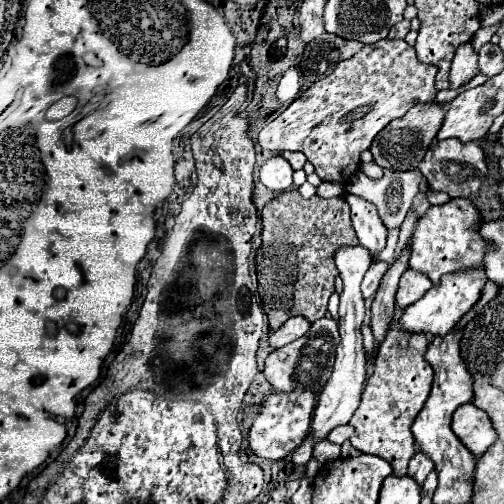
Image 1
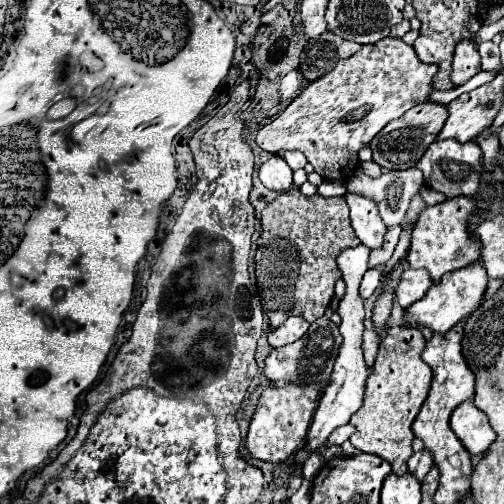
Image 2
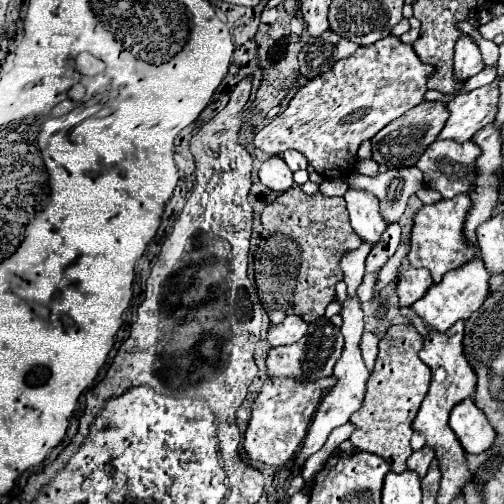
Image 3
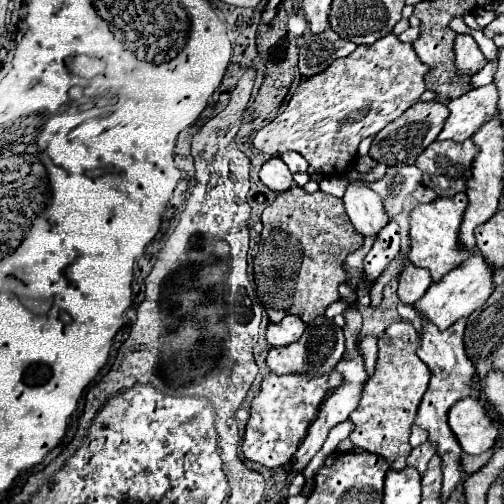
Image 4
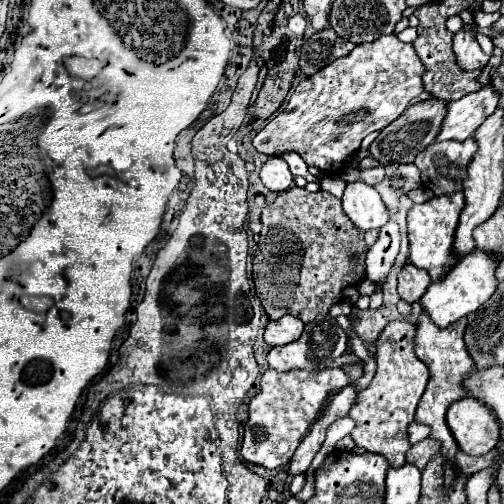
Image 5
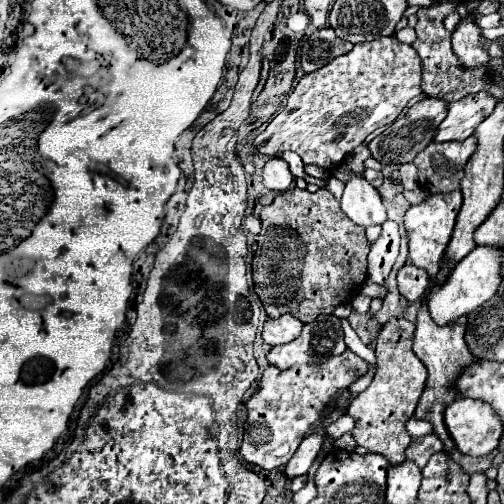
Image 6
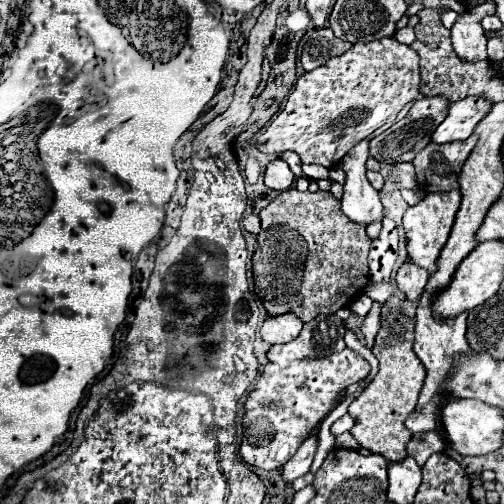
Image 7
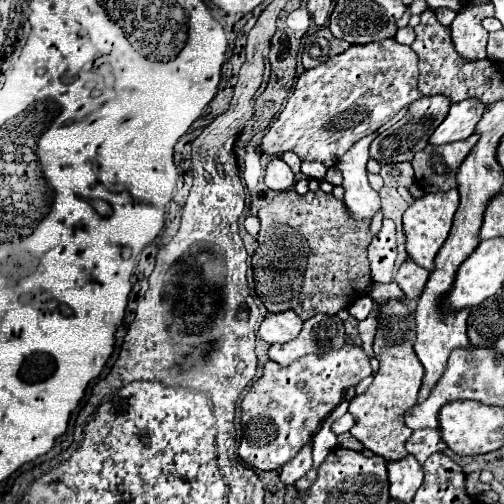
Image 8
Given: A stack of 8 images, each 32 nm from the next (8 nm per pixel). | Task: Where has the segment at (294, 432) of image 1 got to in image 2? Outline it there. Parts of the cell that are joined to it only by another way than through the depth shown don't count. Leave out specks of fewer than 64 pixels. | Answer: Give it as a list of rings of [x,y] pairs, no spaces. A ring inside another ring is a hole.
[[[324,380],[324,384],[308,384],[308,386],[296,386],[296,384],[286,384],[282,388],[274,384],[266,386],[258,398],[246,434],[246,448],[250,456],[270,464],[280,464],[286,462],[292,454],[296,454],[306,442],[306,434],[324,386],[328,386],[328,380]]]

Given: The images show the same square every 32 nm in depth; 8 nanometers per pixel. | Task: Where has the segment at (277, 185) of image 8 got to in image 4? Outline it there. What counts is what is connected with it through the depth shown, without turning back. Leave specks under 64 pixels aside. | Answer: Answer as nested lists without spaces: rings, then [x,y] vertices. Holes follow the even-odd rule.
[[[270,158],[260,168],[260,180],[274,192],[284,192],[292,186],[292,172],[284,164],[282,158]]]

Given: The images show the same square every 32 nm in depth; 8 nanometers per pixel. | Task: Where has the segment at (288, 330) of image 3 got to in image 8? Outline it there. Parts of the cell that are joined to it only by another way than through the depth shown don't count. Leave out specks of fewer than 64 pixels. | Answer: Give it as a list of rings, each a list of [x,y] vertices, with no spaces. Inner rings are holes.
[[[286,310],[278,314],[266,314],[266,318],[260,322],[258,332],[268,344],[276,344],[296,338],[300,330],[302,330],[302,320],[296,316],[296,312]]]

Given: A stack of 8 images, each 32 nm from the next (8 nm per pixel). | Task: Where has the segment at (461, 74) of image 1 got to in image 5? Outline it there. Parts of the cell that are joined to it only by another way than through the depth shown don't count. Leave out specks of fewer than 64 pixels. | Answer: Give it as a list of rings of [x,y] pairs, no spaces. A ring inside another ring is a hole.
[[[464,24],[464,28],[454,34],[454,54],[456,54],[458,66],[462,70],[484,68],[490,60],[490,56],[482,52],[482,48],[476,40],[476,28],[472,28],[468,24]]]

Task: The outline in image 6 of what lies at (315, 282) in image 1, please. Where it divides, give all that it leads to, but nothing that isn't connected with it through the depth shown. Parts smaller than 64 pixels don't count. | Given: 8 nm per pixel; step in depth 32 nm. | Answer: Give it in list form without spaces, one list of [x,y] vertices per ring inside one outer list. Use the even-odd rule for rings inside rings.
[[[290,188],[288,192],[280,192],[272,204],[264,206],[262,212],[260,212],[260,220],[262,220],[262,230],[256,238],[258,242],[258,248],[254,252],[254,258],[252,258],[252,276],[254,276],[254,292],[258,294],[258,298],[262,300],[266,312],[270,318],[278,318],[282,314],[292,314],[296,318],[300,318],[302,322],[312,322],[316,320],[316,316],[320,314],[332,314],[340,304],[346,304],[350,300],[350,296],[354,292],[360,290],[360,286],[366,282],[366,256],[368,256],[368,250],[370,250],[370,242],[366,240],[366,234],[364,234],[364,228],[360,228],[358,224],[352,224],[352,220],[348,220],[348,216],[344,216],[344,212],[340,210],[340,200],[336,200],[328,190],[318,190],[314,194],[310,194],[308,190],[300,190],[300,188]]]

